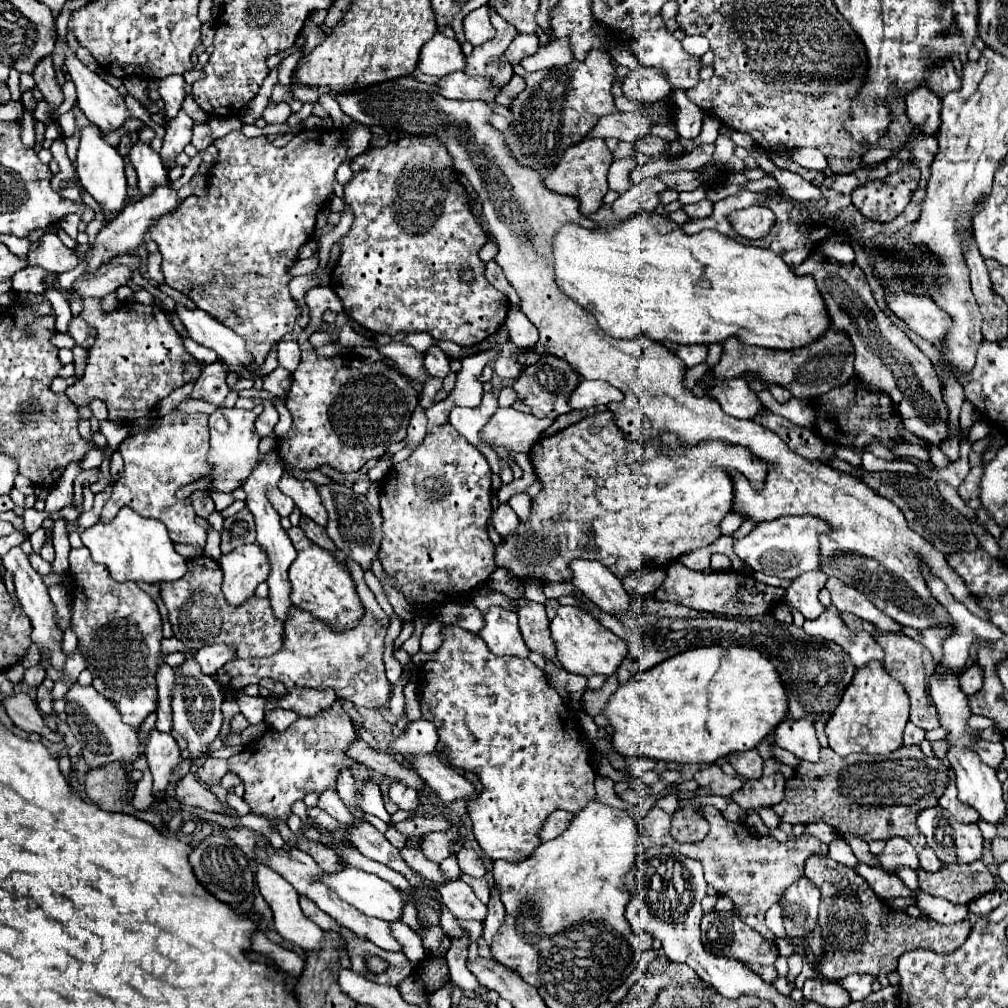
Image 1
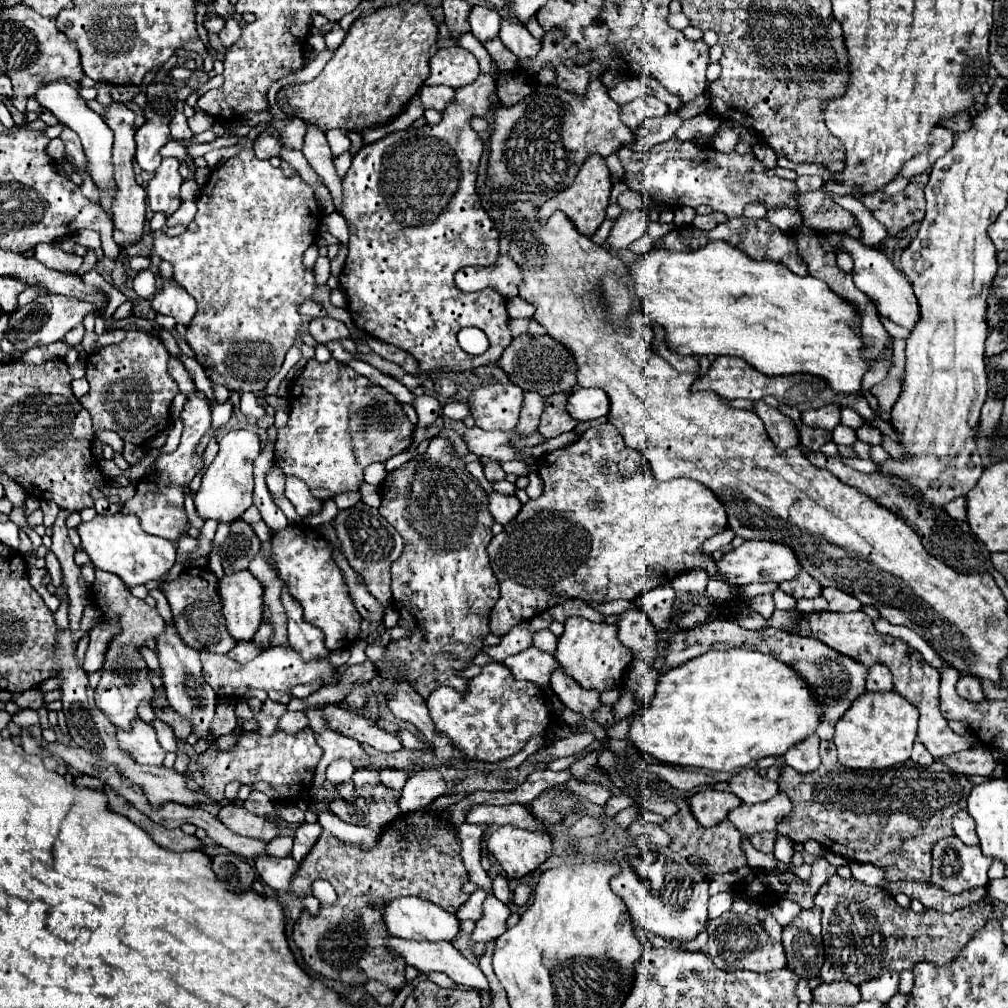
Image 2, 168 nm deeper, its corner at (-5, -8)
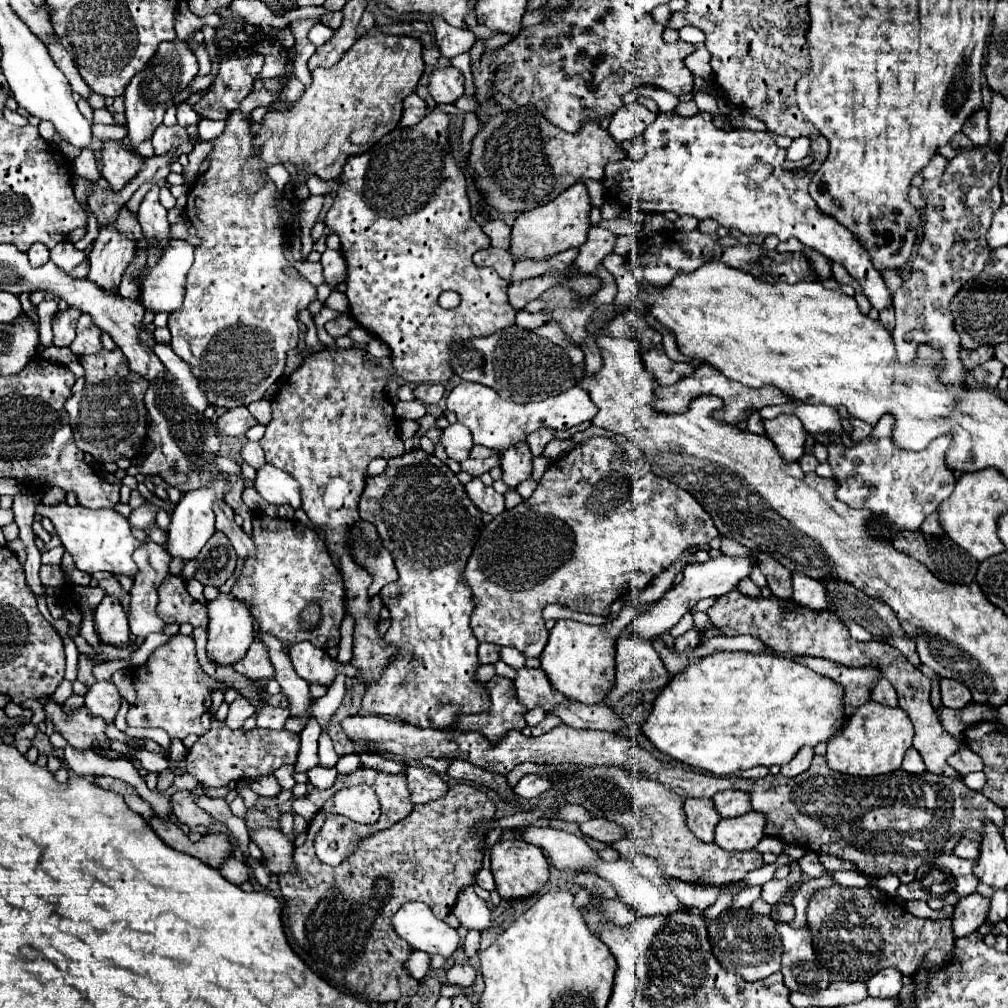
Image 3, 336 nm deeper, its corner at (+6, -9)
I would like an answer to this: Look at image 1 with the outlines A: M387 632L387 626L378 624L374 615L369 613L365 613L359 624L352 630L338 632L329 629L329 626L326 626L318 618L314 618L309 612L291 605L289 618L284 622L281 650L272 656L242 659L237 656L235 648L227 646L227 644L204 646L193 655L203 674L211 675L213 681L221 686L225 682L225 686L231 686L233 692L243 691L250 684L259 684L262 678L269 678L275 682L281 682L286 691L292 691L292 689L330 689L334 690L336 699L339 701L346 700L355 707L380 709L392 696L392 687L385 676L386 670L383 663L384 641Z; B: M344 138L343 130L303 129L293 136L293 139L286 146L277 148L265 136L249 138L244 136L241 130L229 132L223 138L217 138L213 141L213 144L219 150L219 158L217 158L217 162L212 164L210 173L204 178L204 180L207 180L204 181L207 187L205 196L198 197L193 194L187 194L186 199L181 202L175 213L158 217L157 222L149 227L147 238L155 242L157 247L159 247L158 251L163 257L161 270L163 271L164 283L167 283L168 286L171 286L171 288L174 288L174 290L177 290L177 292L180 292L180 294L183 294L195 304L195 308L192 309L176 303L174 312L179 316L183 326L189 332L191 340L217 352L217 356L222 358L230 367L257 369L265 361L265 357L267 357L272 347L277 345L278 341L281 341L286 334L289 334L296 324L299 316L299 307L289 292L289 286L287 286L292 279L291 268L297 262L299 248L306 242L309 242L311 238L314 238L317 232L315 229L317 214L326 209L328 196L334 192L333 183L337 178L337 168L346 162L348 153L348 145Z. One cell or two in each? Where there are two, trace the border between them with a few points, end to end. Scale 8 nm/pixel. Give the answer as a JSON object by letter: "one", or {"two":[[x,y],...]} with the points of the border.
{"A":{"two":[[237,656],[223,665],[210,674]]},"B":{"two":[[195,307],[207,311],[232,329],[245,342],[250,358],[258,366]]}}

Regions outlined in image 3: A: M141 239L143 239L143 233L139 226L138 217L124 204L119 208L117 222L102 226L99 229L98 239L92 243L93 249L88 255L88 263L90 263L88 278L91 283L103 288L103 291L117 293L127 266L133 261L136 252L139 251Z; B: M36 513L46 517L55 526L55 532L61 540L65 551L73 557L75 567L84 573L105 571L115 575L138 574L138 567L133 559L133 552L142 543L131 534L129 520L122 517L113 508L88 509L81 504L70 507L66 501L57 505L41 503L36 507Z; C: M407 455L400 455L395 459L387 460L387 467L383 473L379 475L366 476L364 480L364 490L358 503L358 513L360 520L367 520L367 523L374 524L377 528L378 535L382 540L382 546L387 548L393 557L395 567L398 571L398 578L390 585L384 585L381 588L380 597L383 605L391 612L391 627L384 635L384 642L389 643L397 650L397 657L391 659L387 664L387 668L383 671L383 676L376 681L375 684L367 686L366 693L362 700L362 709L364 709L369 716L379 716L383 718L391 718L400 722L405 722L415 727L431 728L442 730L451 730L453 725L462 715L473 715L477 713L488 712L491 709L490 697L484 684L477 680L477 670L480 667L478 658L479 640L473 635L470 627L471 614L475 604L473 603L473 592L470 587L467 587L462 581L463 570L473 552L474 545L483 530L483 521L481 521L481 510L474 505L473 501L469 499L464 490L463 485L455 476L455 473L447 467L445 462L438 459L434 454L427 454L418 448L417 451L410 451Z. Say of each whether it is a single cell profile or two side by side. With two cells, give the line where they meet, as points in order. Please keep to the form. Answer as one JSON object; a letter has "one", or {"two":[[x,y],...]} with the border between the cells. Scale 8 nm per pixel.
{"A":{"two":[[116,222],[117,229],[134,242],[136,251]]},"B":"one","C":"one"}

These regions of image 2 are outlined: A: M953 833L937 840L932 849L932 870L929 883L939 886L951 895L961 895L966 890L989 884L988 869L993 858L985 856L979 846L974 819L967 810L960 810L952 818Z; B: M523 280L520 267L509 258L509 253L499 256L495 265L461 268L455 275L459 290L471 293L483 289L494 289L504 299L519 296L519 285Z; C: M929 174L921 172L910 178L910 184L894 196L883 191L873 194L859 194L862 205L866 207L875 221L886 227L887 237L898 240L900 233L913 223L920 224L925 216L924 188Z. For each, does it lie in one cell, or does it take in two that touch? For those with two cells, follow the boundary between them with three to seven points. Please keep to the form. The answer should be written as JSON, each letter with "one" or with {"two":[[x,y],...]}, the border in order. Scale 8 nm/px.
{"A":{"two":[[952,833],[967,844],[978,845]]},"B":"one","C":"one"}

